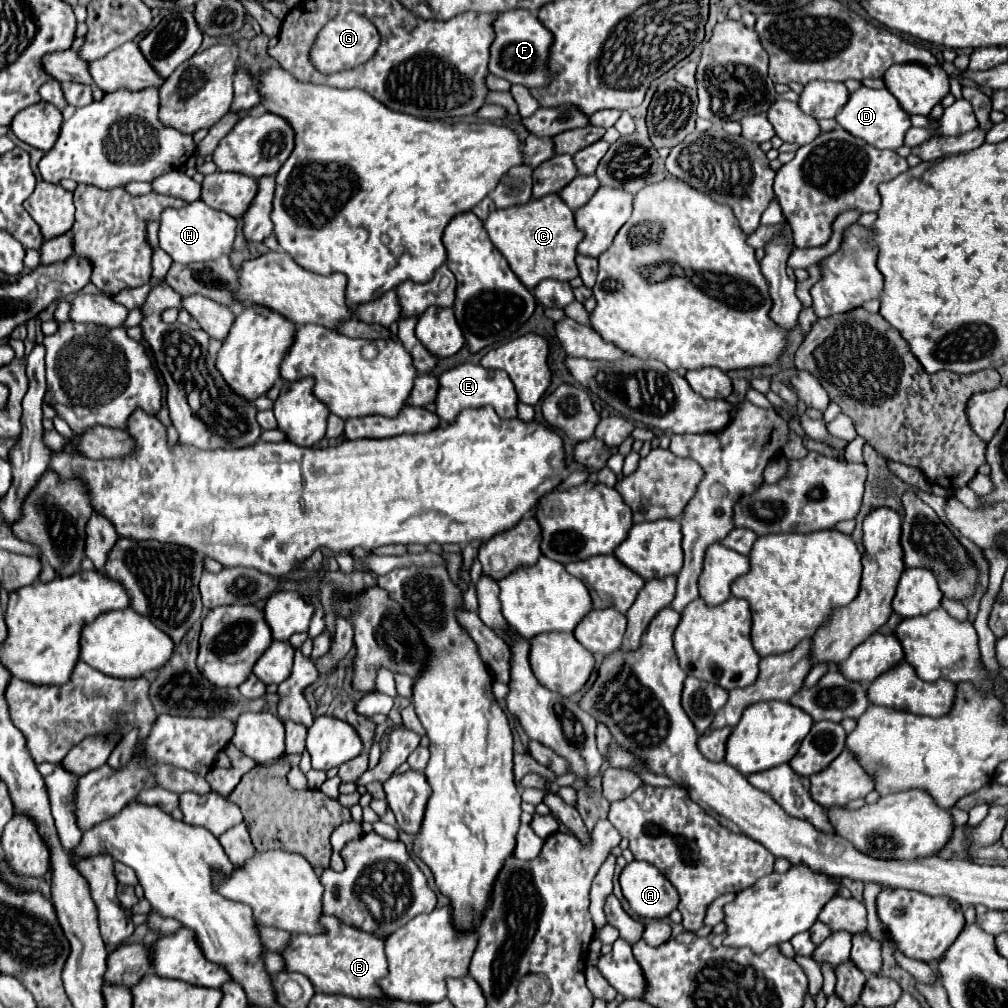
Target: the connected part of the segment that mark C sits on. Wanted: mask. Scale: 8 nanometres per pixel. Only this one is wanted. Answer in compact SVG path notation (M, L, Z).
M558 194L530 200L522 206L494 210L486 218L484 228L492 244L508 260L512 272L528 290L534 290L546 278L570 282L578 276L574 258L576 246L584 238L584 234L574 226L574 214L566 208Z

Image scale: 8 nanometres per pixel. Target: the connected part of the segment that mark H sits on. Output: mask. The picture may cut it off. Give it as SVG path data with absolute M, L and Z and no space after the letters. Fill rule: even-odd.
M202 200L186 204L184 208L166 208L160 218L160 248L170 254L174 262L190 264L190 262L208 262L216 260L222 254L230 256L234 238L236 238L236 220L226 212L214 210Z

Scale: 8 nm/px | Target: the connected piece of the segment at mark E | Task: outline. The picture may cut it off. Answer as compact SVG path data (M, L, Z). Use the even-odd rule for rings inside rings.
M460 364L440 376L440 392L436 396L436 414L442 422L454 422L456 416L464 408L482 408L482 406L494 406L498 416L504 418L516 418L518 416L518 396L516 388L512 386L512 380L508 372L504 370L488 370L480 364Z

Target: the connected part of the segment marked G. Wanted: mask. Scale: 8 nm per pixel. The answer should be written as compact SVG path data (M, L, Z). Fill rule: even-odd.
M354 12L348 14L340 14L334 20L330 20L318 34L316 44L312 48L312 62L316 64L316 68L324 74L332 74L344 68L354 68L358 64L364 64L368 58L374 56L376 48L380 45L380 35L376 28L366 20L360 18Z

